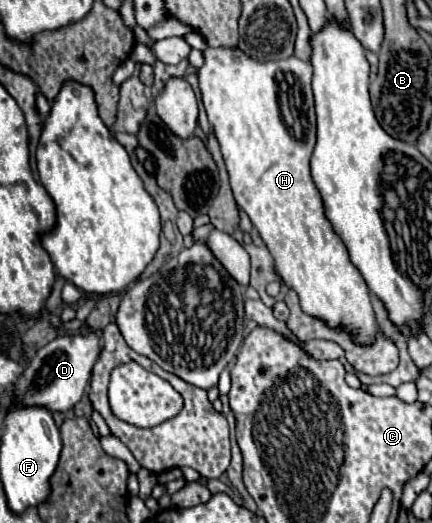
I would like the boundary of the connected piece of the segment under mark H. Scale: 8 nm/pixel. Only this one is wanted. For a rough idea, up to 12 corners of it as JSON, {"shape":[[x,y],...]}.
{"shape":[[204,49],[236,203],[304,313],[360,345],[370,293],[310,175],[312,67]]}

